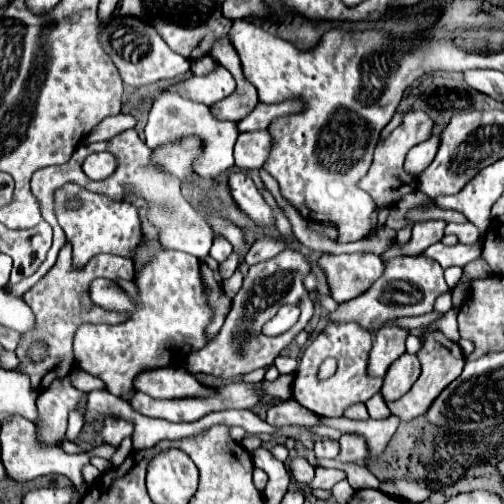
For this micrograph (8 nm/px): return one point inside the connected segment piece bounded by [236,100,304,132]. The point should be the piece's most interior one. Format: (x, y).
(263, 114)

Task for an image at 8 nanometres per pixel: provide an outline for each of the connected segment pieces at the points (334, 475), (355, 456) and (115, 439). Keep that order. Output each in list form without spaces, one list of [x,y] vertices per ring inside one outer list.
[[[316,468],[316,476],[310,482],[310,488],[332,488],[336,482],[344,480],[346,472],[338,468]]]
[[[342,434],[340,438],[340,460],[342,462],[364,462],[368,456],[368,444],[360,434]]]
[[[106,416],[98,436],[102,438],[102,442],[118,448],[126,436],[132,436],[132,432],[134,432],[132,422],[124,420],[124,418],[116,418],[116,416]]]

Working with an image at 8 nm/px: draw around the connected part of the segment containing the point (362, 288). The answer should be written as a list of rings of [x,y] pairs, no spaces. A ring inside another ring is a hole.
[[[354,252],[354,254],[324,254],[318,258],[318,266],[326,274],[326,282],[332,298],[342,304],[362,292],[366,292],[384,272],[384,260],[378,254]]]

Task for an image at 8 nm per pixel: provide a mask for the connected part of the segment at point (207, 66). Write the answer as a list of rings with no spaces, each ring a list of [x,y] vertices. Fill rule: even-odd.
[[[204,56],[204,58],[200,58],[200,60],[194,60],[192,62],[192,72],[194,74],[208,74],[208,72],[212,72],[214,70],[214,60],[210,58],[210,56]]]

